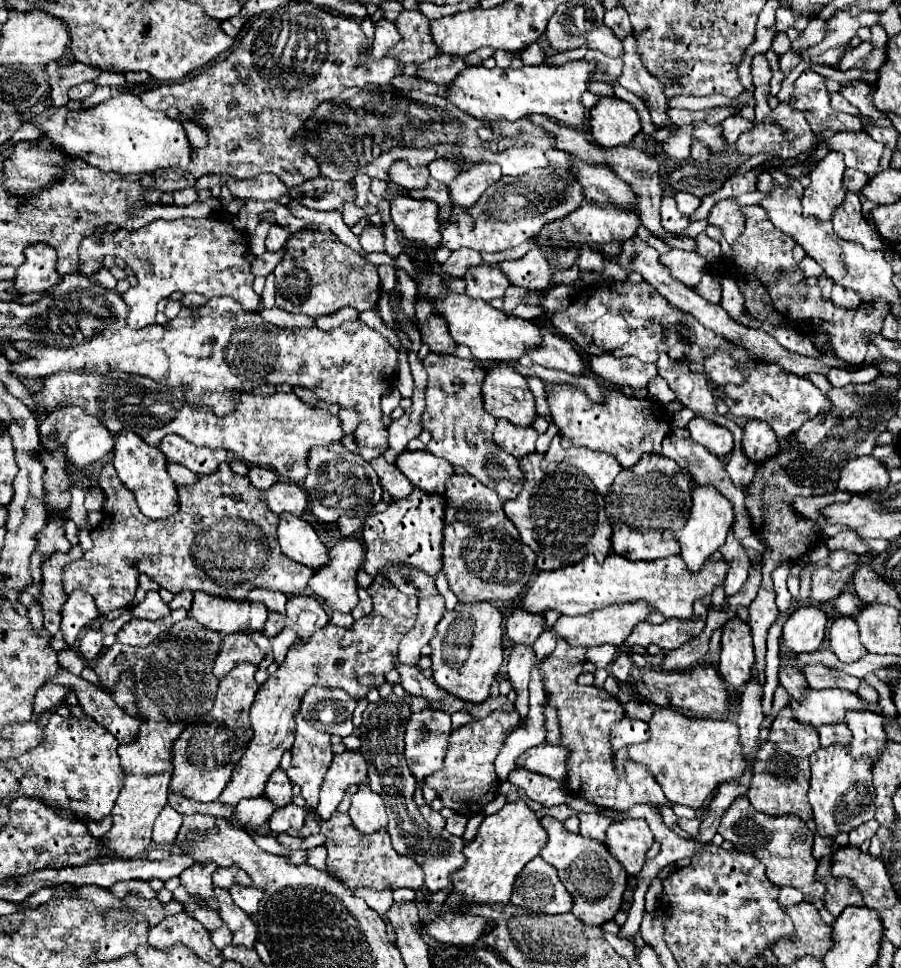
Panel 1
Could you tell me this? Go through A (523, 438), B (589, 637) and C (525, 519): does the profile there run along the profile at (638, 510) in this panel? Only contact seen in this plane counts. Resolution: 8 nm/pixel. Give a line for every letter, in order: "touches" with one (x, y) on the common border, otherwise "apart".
A: apart
B: apart
C: touches (609, 523)

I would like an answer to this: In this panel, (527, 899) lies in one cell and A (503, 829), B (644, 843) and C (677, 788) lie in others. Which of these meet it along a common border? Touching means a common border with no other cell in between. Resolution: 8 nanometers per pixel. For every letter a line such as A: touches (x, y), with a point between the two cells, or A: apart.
A: touches (517, 876)
B: apart
C: apart

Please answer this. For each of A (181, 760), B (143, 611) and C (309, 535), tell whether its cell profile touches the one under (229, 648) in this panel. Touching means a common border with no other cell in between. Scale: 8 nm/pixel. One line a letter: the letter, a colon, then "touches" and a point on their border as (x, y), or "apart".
A: touches (238, 664)
B: apart
C: apart

